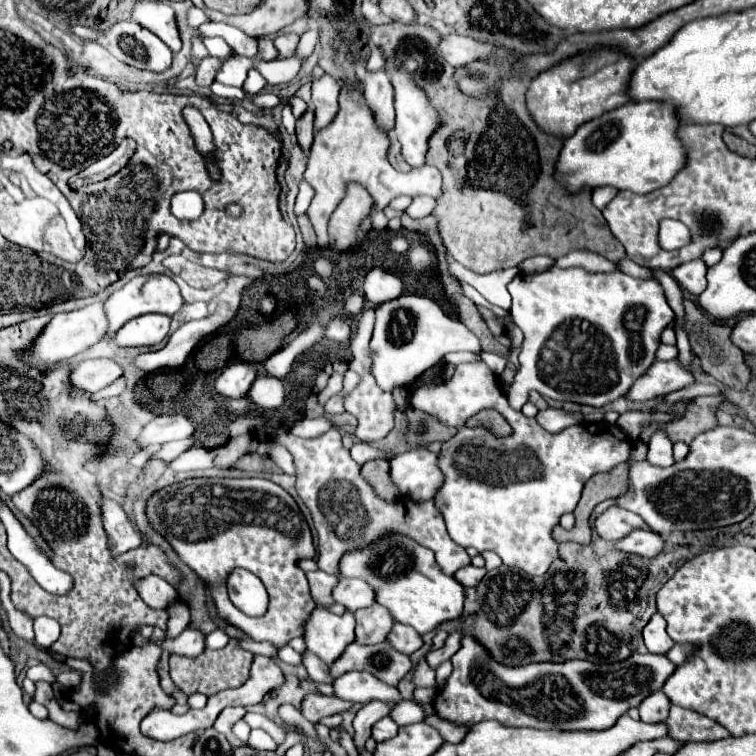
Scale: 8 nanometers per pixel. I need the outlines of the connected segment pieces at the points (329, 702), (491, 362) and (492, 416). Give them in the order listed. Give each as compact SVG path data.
M307 693L303 697L303 703L301 703L301 713L311 723L317 723L321 717L343 713L351 705L353 705L351 701L345 701L345 699L339 699L339 697L327 697L327 695L321 695L321 693Z
M482 352L481 359L497 376L501 375L507 364L506 358L496 356L491 352Z
M484 409L473 415L467 421L469 427L483 425L485 428L494 433L497 437L508 436L512 433L512 428L508 422L496 410Z

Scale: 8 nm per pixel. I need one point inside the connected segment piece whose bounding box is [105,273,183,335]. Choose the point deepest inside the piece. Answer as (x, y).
(157, 293)

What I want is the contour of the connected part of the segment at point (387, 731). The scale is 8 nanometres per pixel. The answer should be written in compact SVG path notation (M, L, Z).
M383 717L373 725L373 739L379 743L379 741L395 737L397 731L399 731L399 725L391 717Z

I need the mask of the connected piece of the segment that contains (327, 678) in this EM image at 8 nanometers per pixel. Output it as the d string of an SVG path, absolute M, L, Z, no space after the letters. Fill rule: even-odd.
M309 651L303 655L303 665L313 681L317 681L317 683L333 683L335 681L335 677L331 677L331 673L329 673L329 665L319 661L319 657L311 655Z

